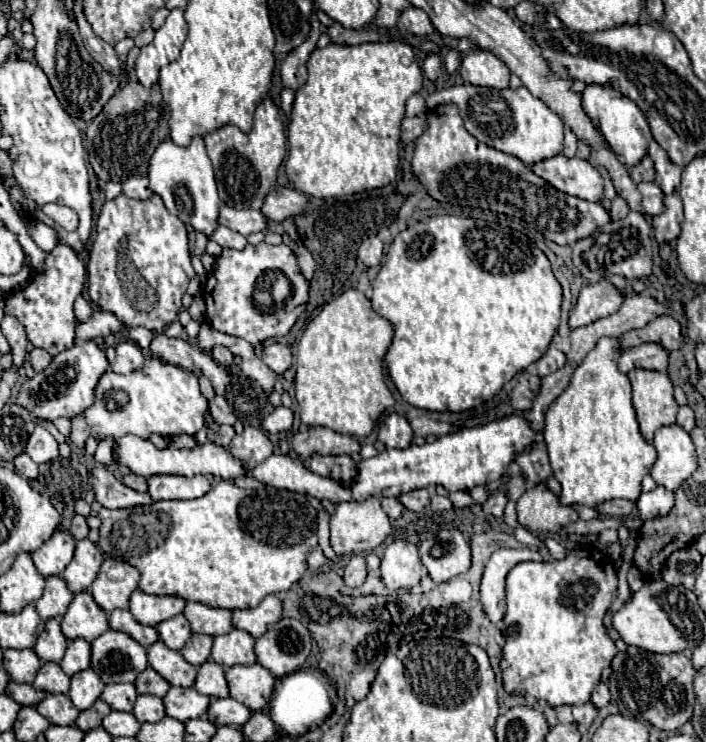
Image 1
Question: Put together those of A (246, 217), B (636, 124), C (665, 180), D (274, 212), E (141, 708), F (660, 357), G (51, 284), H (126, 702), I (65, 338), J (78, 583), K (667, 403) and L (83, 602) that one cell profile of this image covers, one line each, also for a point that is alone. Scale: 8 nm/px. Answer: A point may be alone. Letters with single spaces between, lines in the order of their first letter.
A
B
C
D
E
F
G I
H
J
K
L

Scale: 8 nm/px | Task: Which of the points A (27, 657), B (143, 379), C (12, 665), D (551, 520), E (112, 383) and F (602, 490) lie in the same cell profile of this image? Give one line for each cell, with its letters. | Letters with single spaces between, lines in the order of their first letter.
A C
B E
D
F

